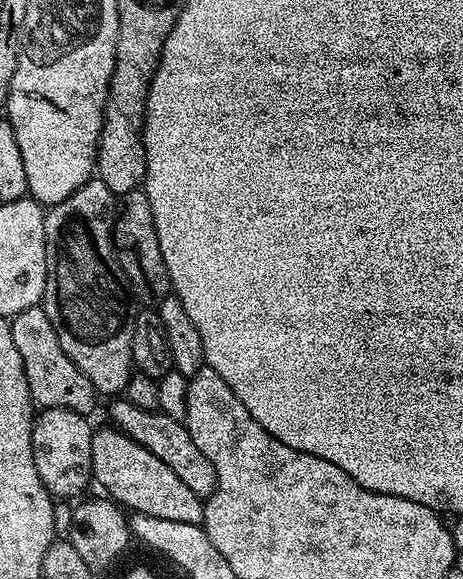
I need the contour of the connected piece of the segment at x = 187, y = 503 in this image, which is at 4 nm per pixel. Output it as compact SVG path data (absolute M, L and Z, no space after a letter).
M113 425L95 429L92 436L93 481L103 486L105 493L127 511L144 516L156 516L156 520L180 520L180 524L199 524L202 520L203 499L192 492L144 444L136 444L124 432L115 430Z

